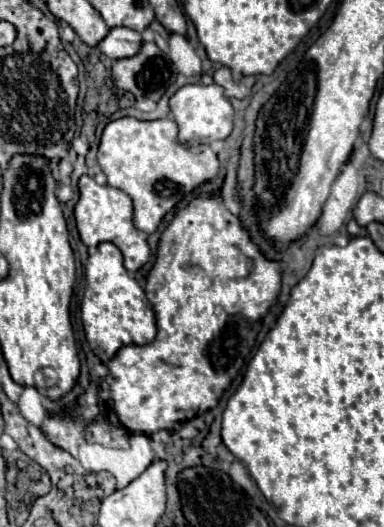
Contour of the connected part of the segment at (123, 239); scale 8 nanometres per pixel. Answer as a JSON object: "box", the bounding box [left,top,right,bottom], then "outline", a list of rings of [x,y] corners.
{"box":[74,175,150,273],"outline":[[[88,175],[80,177],[78,187],[80,187],[80,201],[76,203],[74,215],[76,215],[78,231],[80,231],[84,245],[92,247],[92,245],[98,245],[102,241],[114,243],[124,255],[124,267],[130,273],[136,273],[140,267],[144,267],[150,261],[150,247],[148,247],[146,237],[134,227],[132,199],[120,189],[114,189],[110,185],[98,185]]]}

